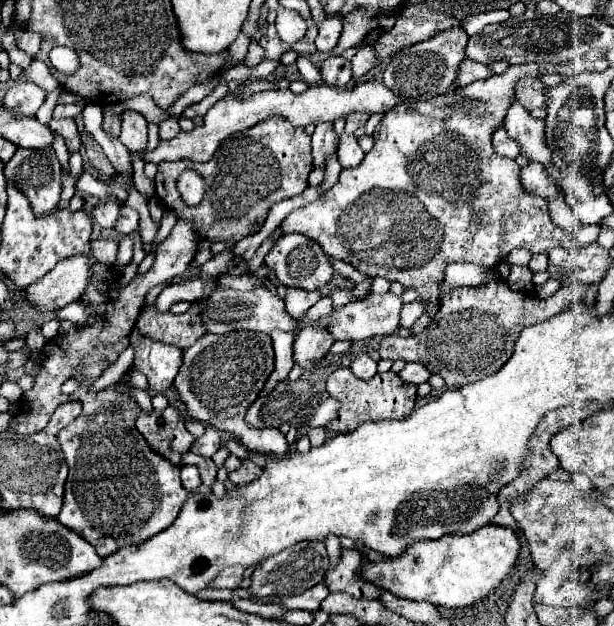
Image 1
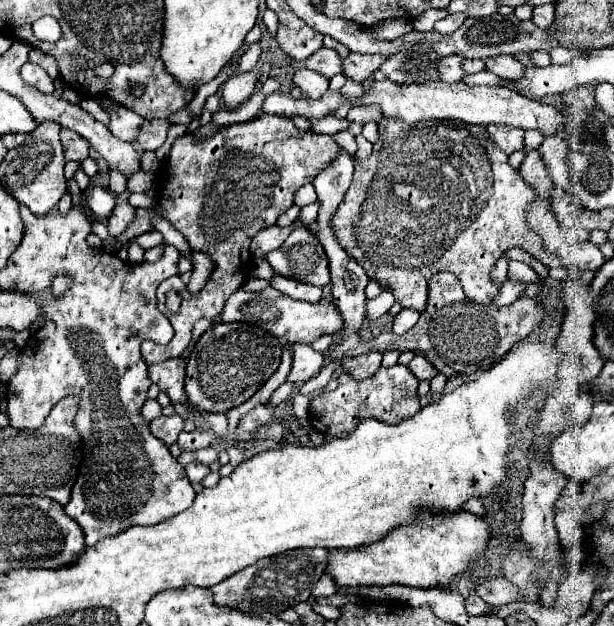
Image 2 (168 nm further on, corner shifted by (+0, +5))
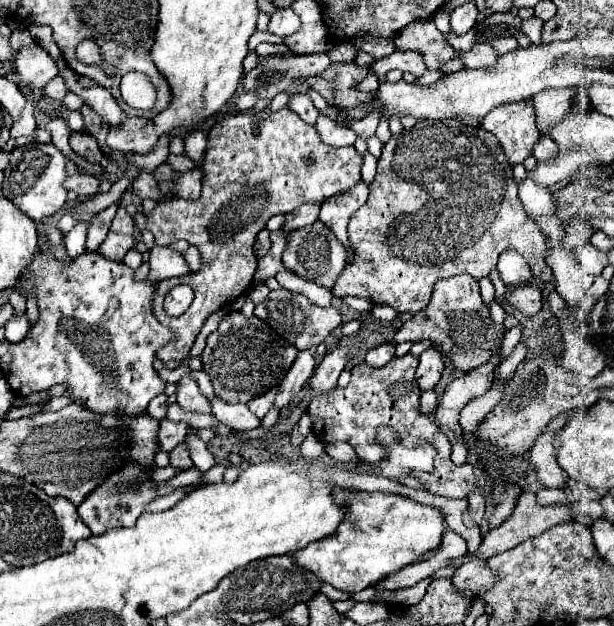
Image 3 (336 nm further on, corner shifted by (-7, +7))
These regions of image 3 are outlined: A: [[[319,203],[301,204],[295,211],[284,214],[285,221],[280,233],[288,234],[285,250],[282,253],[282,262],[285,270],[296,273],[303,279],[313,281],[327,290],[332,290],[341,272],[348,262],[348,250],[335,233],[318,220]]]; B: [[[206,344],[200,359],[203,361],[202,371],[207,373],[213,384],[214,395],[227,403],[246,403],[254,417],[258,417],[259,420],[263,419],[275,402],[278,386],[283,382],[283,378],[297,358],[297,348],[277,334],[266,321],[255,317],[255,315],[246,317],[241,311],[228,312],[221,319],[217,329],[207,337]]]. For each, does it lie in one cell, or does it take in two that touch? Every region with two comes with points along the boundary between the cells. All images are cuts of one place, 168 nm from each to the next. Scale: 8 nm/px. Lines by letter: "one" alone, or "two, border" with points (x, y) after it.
A: two, border (317, 220), (302, 227), (292, 229), (288, 234)
B: two, border (277, 388), (273, 387), (246, 403)

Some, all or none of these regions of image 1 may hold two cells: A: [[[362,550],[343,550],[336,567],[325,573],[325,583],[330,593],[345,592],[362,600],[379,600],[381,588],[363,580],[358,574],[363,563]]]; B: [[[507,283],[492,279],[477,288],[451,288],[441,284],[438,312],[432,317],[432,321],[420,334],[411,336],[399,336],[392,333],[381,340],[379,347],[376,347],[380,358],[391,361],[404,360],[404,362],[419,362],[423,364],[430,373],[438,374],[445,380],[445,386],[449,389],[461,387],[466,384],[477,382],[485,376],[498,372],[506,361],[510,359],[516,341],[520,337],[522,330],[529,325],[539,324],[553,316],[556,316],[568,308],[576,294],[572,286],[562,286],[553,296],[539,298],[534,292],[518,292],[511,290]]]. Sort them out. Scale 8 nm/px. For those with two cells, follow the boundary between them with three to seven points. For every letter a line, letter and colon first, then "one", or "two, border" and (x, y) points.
A: one
B: one

